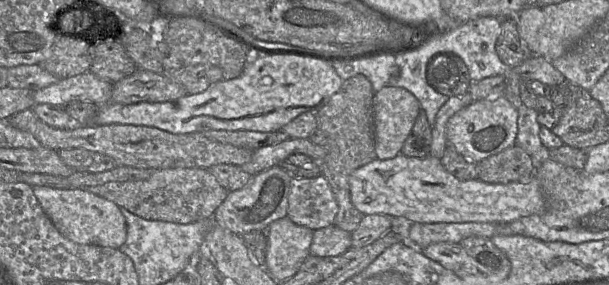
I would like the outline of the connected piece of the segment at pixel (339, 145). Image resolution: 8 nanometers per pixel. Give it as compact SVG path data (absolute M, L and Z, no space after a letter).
M358 74L343 81L340 89L316 113L317 129L323 131L327 137L327 155L319 162L321 175L327 179L338 204L333 225L349 233L358 228L364 216L352 204L350 175L377 158L374 141L374 95L370 80Z

